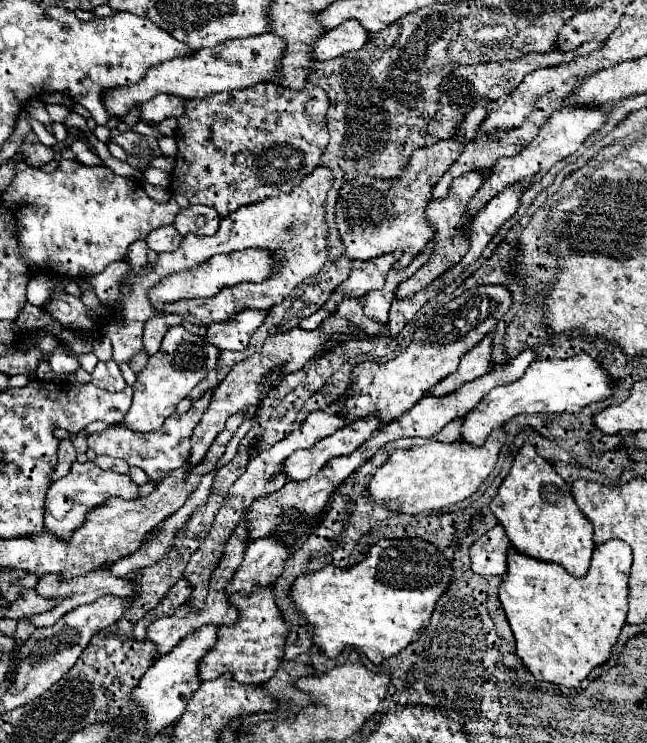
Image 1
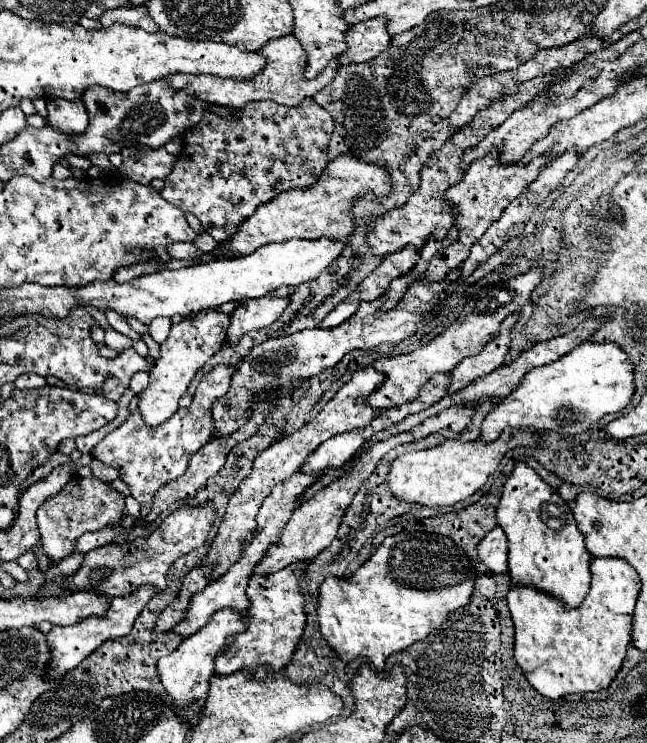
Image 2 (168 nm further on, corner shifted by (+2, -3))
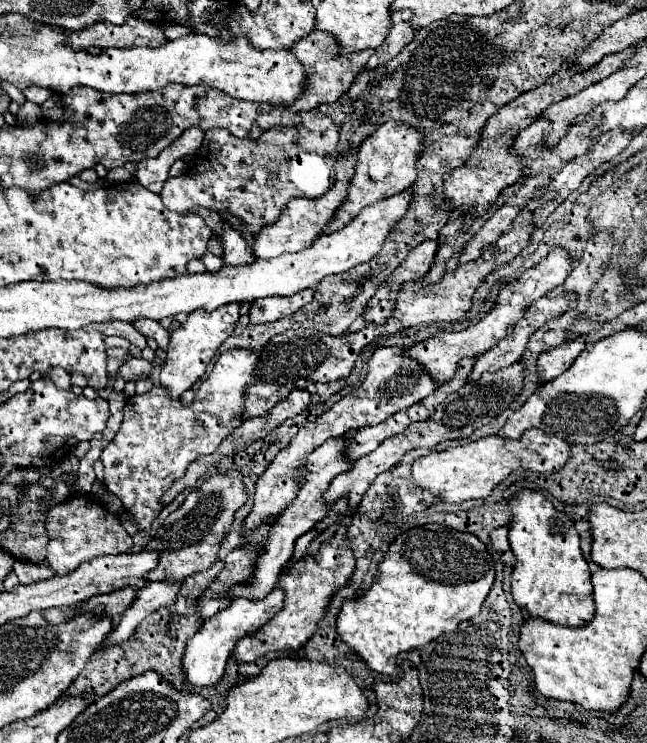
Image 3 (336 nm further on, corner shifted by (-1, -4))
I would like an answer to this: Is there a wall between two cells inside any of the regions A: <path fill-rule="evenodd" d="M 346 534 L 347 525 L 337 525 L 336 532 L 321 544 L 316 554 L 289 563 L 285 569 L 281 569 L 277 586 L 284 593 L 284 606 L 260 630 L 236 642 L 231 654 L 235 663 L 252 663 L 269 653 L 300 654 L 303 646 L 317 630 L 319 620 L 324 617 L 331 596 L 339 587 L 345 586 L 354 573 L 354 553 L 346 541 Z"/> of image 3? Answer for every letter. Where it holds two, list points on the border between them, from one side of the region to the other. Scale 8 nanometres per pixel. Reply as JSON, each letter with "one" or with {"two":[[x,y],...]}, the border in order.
{"A":"one"}

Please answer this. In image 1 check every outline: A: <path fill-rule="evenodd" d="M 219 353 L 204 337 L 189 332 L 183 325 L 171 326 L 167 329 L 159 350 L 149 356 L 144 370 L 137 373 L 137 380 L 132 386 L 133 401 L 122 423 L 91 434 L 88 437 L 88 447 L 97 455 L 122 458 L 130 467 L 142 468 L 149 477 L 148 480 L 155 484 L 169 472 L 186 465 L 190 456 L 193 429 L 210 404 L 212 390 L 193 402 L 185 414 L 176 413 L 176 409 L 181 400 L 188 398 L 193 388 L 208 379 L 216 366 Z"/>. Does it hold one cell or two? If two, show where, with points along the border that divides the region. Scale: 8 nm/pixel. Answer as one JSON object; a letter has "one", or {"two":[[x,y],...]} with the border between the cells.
{"A":{"two":[[175,413],[173,412],[155,430],[143,433],[133,431],[122,422]]}}

